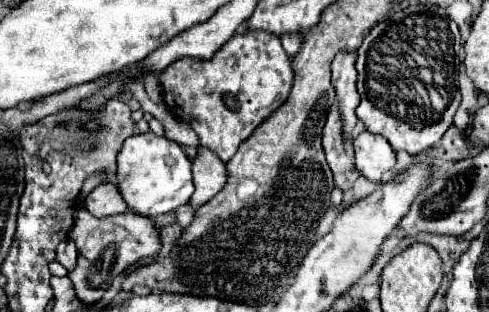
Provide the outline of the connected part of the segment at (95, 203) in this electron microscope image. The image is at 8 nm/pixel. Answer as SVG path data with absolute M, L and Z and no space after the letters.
M101 183L85 197L85 209L93 217L111 217L127 211L127 205L123 197L119 195L117 187L113 183Z

